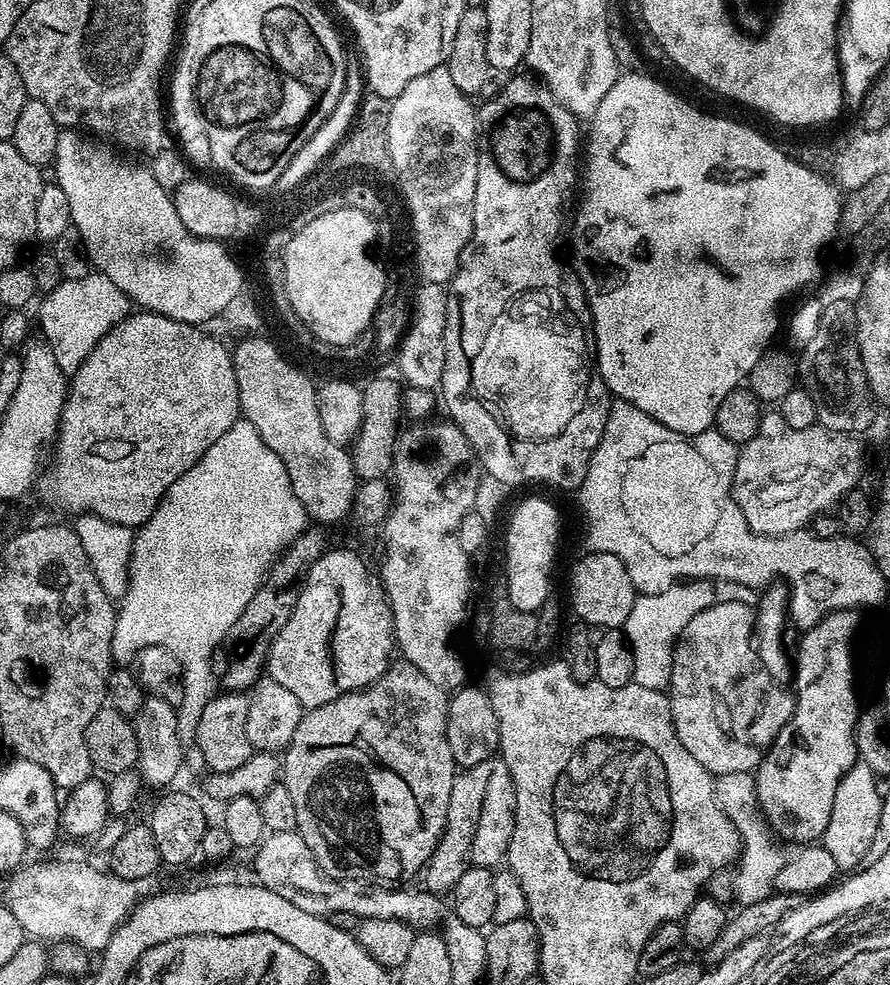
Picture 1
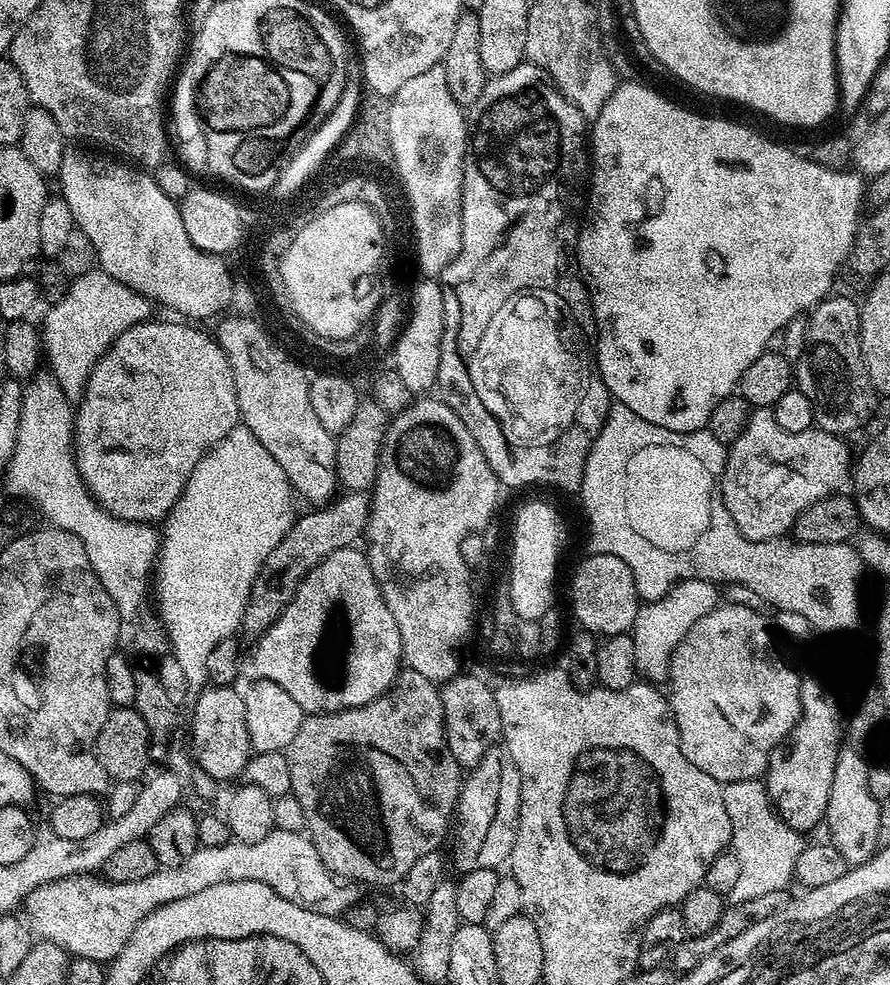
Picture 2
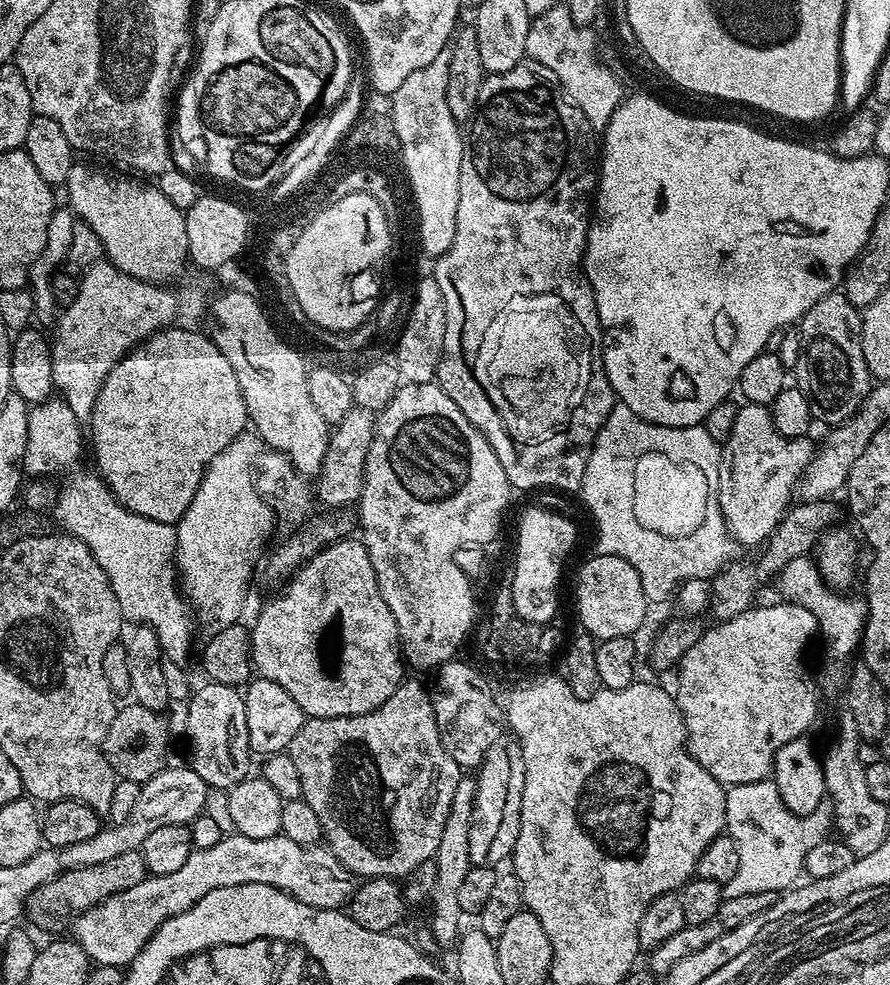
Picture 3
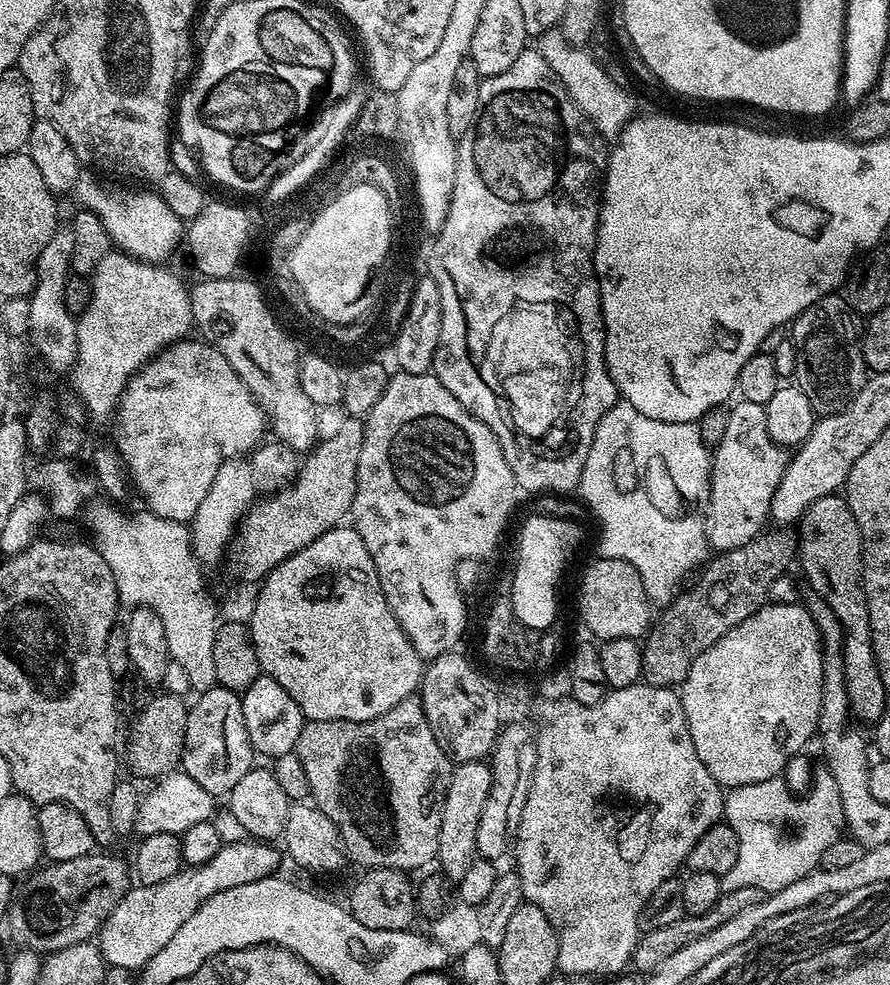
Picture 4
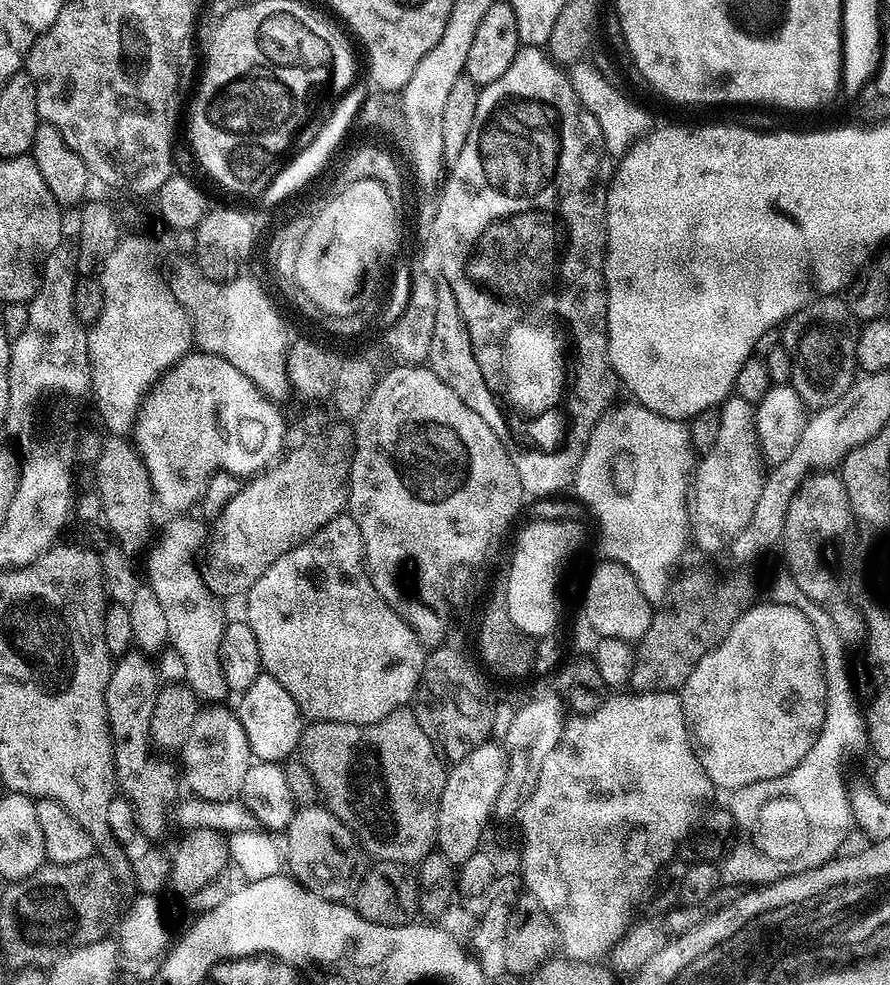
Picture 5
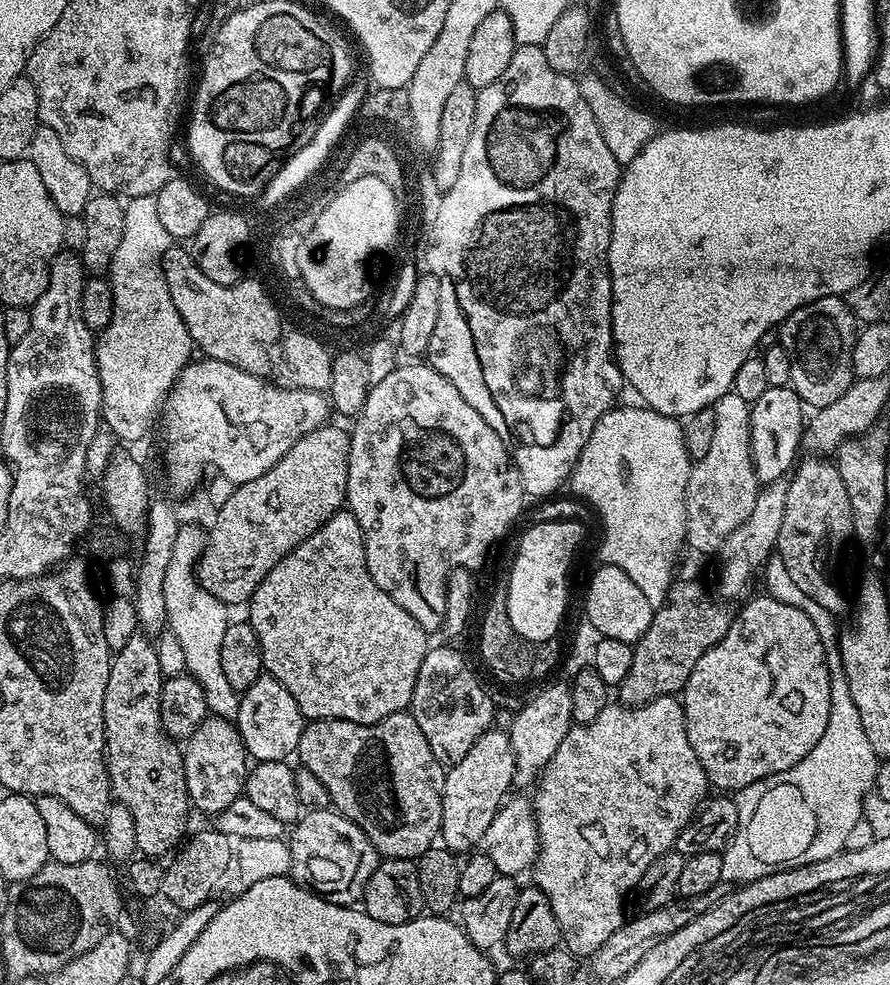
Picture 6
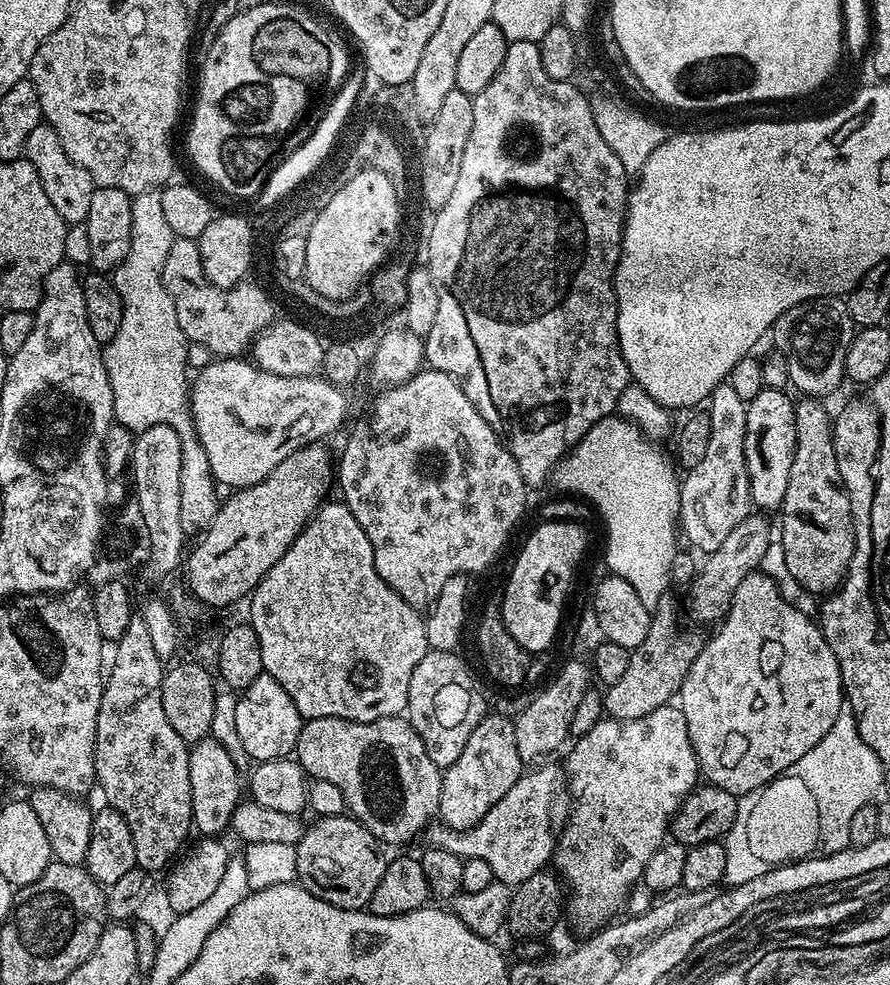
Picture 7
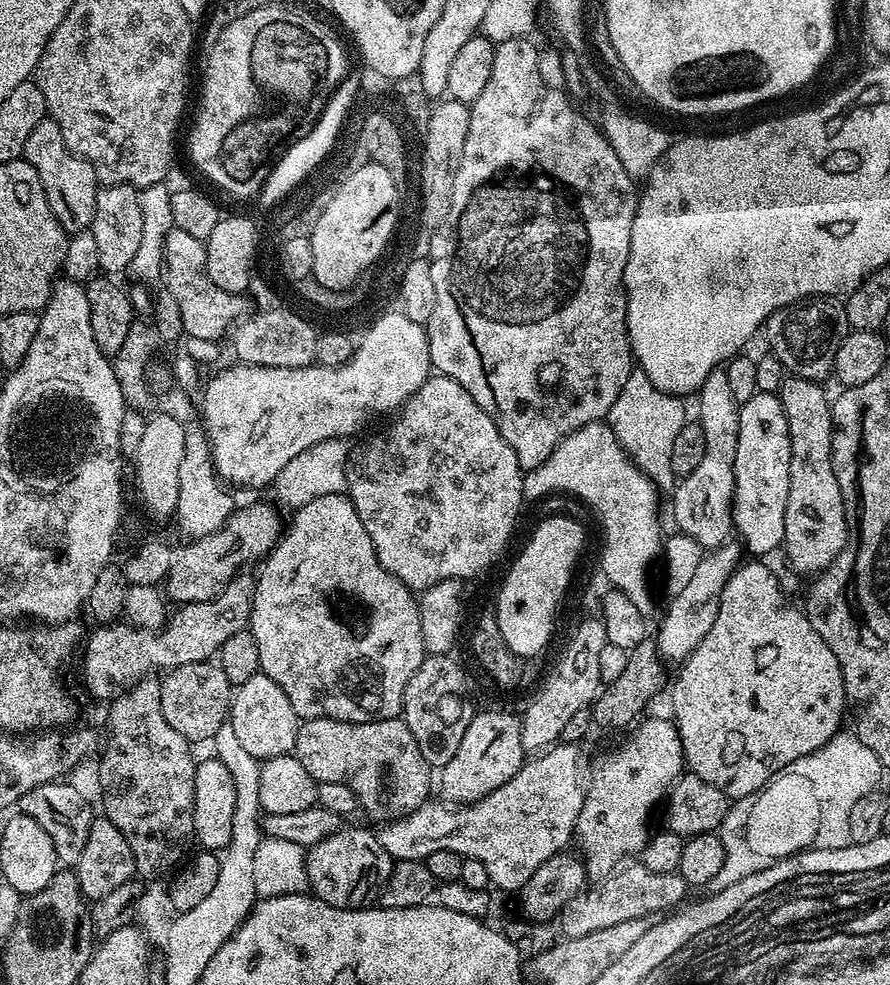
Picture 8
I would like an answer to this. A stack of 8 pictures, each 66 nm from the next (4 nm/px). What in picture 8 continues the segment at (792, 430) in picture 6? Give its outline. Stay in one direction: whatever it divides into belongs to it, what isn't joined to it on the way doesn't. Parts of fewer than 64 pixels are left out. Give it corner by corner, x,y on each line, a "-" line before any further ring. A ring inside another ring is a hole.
756,392
750,402
740,405
734,494
732,523
735,535
744,536
743,547
759,558
766,550
783,545
786,498
790,494
790,434
782,402
775,392

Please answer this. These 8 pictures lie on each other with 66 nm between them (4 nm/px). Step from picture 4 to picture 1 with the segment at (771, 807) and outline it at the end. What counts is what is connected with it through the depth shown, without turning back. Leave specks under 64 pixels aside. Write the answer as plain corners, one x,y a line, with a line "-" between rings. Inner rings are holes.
750,772
722,774
715,777
714,787
716,801
722,814
730,818
734,830
738,830
740,835
740,854
734,878
734,901
740,906
762,902
773,895
778,872
782,870
786,859
786,852
779,848
781,845
778,843
778,837
760,808
756,797
756,777

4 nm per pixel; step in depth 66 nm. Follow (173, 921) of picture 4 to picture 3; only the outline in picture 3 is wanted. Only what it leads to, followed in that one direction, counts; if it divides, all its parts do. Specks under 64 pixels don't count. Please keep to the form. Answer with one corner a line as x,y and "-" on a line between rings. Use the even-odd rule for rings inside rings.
224,834
220,840
213,840
193,850
190,858
186,858
185,864
179,870
161,876
150,874
145,880
138,882
138,886
130,886
130,890
114,894
102,903
94,905
93,908
87,908
79,913
73,919
76,921
72,924
71,935
76,943
82,946
82,950
86,950
88,959
93,965
105,964
123,969
132,963
132,959
142,950
142,946
146,946
149,938
160,929
162,922
190,910
190,906
206,898
210,890
222,890
226,886
246,886
247,884
265,884
290,894
298,902
306,902
308,906
337,910
343,909
351,901
358,887
357,881
352,873
346,870
346,866
342,866
338,858
334,858
334,854
319,843
290,842
290,838
282,834
270,838
246,838
239,834

